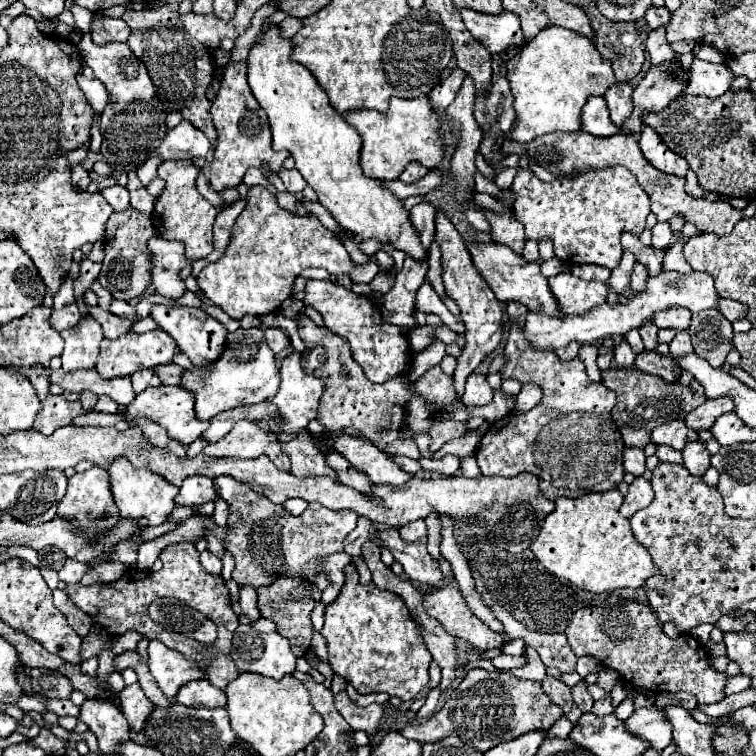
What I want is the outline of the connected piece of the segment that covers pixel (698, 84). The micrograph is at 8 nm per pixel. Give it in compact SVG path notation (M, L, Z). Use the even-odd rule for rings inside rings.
M696 60L690 66L690 72L692 72L690 84L684 88L680 98L692 94L692 96L706 96L710 100L716 100L730 90L730 82L734 78L734 72L730 72L726 64L710 64L702 60Z

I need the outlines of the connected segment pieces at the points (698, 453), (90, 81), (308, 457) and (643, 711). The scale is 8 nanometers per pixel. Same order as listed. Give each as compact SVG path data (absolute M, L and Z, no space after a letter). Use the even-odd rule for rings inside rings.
M702 440L688 442L682 448L682 458L684 458L684 466L694 476L702 476L706 472L706 468L710 466L710 454L708 454L706 444Z
M84 66L78 74L78 86L82 88L82 92L86 94L88 102L94 106L94 114L98 116L110 102L110 94L106 92L106 86L94 78L92 70L88 70L88 66Z
M308 432L296 434L294 440L288 444L282 444L282 450L288 454L292 468L292 474L298 476L330 476L336 480L336 472L326 464L326 454L318 448L314 438Z
M654 706L634 710L634 714L624 720L624 728L630 734L648 740L654 750L664 750L672 742L672 728L664 722L664 714Z

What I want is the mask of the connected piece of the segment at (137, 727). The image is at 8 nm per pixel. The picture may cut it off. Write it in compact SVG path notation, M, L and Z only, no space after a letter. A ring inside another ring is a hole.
M132 684L132 686L126 686L122 692L120 692L120 706L124 710L124 716L130 724L130 728L134 732L142 732L144 724L146 724L146 718L148 714L152 712L152 702L146 698L144 690L138 686L138 684Z

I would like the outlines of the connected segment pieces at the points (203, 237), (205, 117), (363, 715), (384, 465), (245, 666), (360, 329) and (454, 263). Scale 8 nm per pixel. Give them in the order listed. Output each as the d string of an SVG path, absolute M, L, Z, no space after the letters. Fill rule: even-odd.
M168 160L158 168L158 176L166 182L164 192L154 204L154 228L164 240L180 240L186 246L186 258L190 262L202 260L212 252L212 224L216 218L216 208L196 190L198 168L192 160Z
M170 2L162 8L130 10L122 18L132 28L128 46L148 68L158 98L164 102L168 110L180 112L184 120L194 124L198 130L202 130L214 148L218 136L210 118L210 100L206 98L206 88L212 82L212 72L214 72L212 56L208 48L196 42L196 38L192 38L182 28L178 4Z
M340 692L340 694L334 696L334 706L344 716L344 720L350 724L350 728L354 732L364 730L368 734L370 742L374 742L376 726L378 726L380 718L384 716L384 706L382 704L370 704L368 708L360 708L360 706L354 706L350 702L346 692Z
M336 438L334 450L340 452L356 470L362 470L370 476L370 480L380 486L380 484L392 484L400 486L412 478L412 474L404 472L388 452L382 448L374 446L368 440L360 438Z
M240 624L236 628L232 638L232 660L236 662L238 672L256 672L274 680L280 680L286 674L292 674L296 670L296 656L290 650L290 642L278 632L264 634L250 624Z
M308 278L302 302L304 302L304 306L314 306L314 310L318 310L324 316L326 328L330 328L332 332L336 332L338 336L342 336L350 342L356 362L362 366L364 374L372 382L386 382L388 378L410 370L412 356L410 356L410 348L408 348L406 338L402 336L400 326L392 326L386 322L382 326L376 326L370 318L374 304L366 296L348 292L338 282ZM368 302L370 302L370 306L368 306Z
M436 210L436 242L440 244L440 252L442 252L442 270L444 270L442 280L446 286L446 294L458 304L458 308L462 310L462 320L466 324L466 344L454 372L456 390L460 390L462 394L468 374L474 372L474 368L488 354L492 354L492 350L496 350L502 340L502 310L500 310L498 298L494 296L486 280L480 276L478 268L472 262L470 252L464 246L462 236L458 234L458 230L454 228L454 224L450 222L444 210Z

